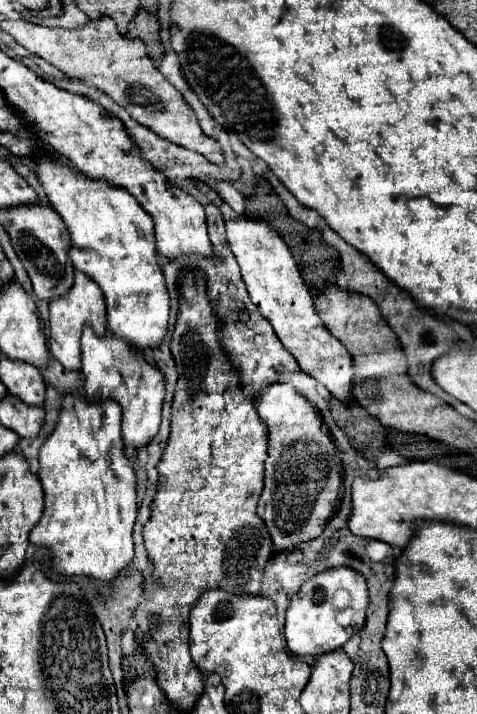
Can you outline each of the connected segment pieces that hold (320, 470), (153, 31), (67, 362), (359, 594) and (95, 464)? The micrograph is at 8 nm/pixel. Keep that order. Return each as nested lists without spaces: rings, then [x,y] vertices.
[[[268,388],[256,398],[256,408],[268,426],[266,476],[258,502],[258,514],[270,530],[274,550],[280,552],[322,534],[338,500],[342,464],[336,456],[332,438],[322,432],[320,410],[294,388]]]
[[[140,10],[138,16],[134,18],[134,24],[130,24],[128,30],[130,38],[140,38],[142,42],[148,44],[148,52],[154,60],[161,58],[164,48],[160,44],[160,24],[158,18],[148,14],[146,10]]]
[[[74,270],[74,284],[72,288],[62,294],[60,298],[50,300],[50,352],[52,356],[66,368],[66,370],[80,370],[80,336],[82,326],[90,324],[98,336],[104,336],[106,332],[106,306],[104,306],[104,294],[98,288],[98,284],[88,278],[84,272]]]
[[[334,566],[334,568],[318,572],[316,576],[308,578],[300,586],[300,592],[294,594],[294,598],[286,610],[288,648],[296,656],[320,656],[320,654],[342,648],[350,636],[354,636],[362,630],[362,626],[366,622],[366,608],[368,608],[368,588],[366,588],[366,578],[360,572],[352,570],[350,566]]]
[[[64,394],[54,432],[40,448],[38,478],[44,488],[44,514],[30,532],[30,542],[54,552],[54,570],[66,576],[112,580],[134,558],[132,528],[136,522],[136,470],[122,440],[122,408],[118,402],[88,402],[80,394]]]

